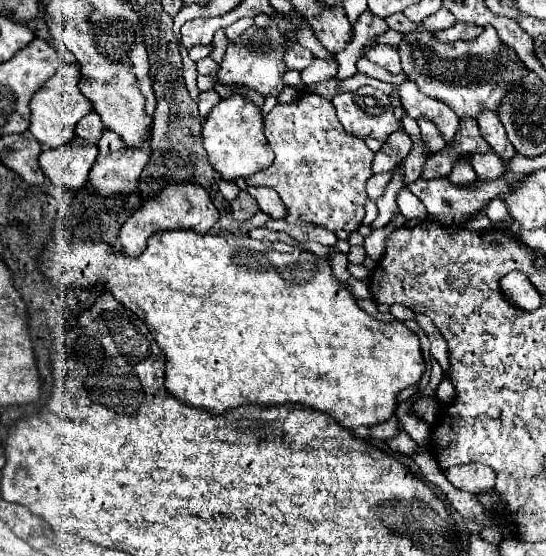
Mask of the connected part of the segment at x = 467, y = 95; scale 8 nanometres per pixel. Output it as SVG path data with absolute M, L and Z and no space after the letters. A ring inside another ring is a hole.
M485 26L483 34L469 42L439 42L429 30L409 32L403 34L399 54L403 72L409 80L417 82L423 94L445 102L461 118L475 118L483 108L497 112L499 100L507 96L507 88L519 84L519 80L529 72L517 52L505 46L491 26Z

